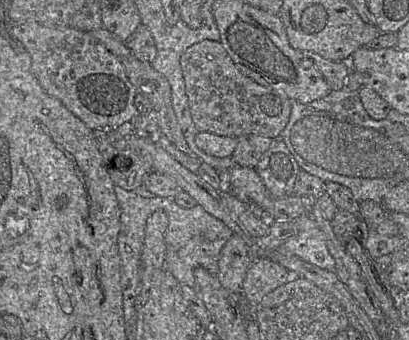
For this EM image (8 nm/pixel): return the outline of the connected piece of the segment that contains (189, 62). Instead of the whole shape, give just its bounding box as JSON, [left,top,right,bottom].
[180,40,293,139]

